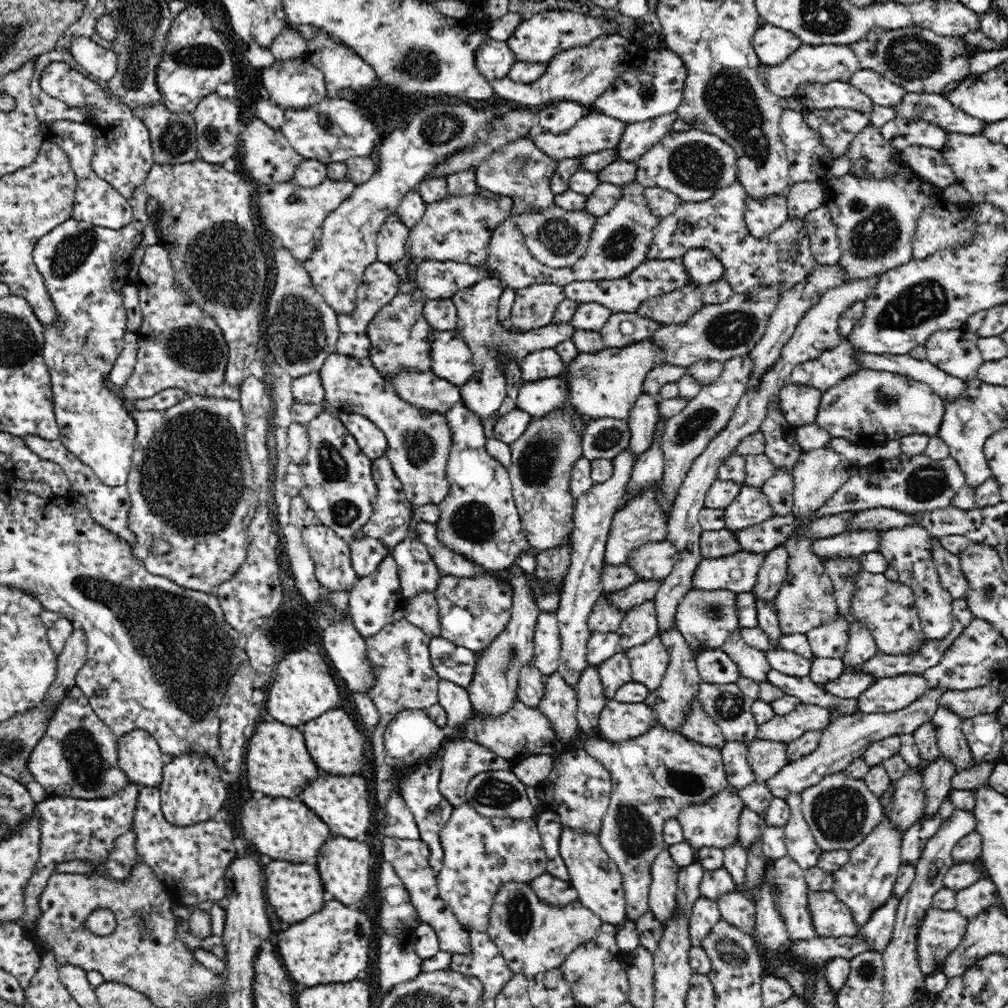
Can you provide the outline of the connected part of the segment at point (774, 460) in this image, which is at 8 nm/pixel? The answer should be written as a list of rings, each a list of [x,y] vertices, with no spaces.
[[[776,393],[767,404],[766,416],[760,424],[765,438],[765,454],[774,466],[793,474],[803,449],[797,443],[795,426],[785,419],[781,397]]]

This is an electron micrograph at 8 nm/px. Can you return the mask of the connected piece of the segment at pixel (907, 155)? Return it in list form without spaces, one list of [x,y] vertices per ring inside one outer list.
[[[908,146],[901,150],[901,155],[904,163],[928,183],[941,189],[949,187],[950,184],[958,185],[954,170],[946,164],[940,150],[923,146]]]

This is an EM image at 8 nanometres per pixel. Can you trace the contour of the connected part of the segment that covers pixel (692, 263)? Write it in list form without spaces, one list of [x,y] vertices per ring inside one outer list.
[[[697,247],[681,256],[682,264],[694,286],[724,279],[724,266],[708,248]]]

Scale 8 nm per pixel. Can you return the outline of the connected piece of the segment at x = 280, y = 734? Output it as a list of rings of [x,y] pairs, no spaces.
[[[280,721],[258,722],[249,733],[245,754],[246,778],[253,792],[266,792],[265,796],[299,797],[322,772],[305,744],[300,728]]]

